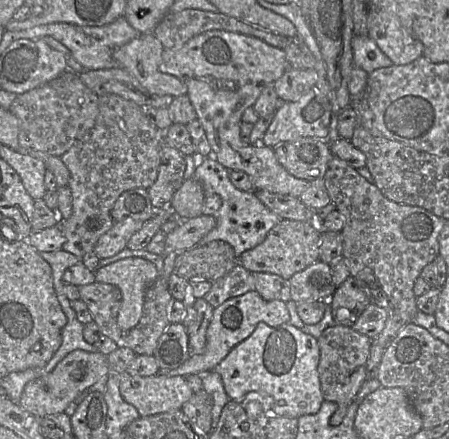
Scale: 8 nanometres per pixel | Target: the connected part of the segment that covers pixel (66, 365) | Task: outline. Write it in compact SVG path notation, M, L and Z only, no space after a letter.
M74 350L59 361L52 371L28 382L18 404L24 410L36 415L50 415L64 412L72 401L85 389L111 372L107 356L97 352Z

